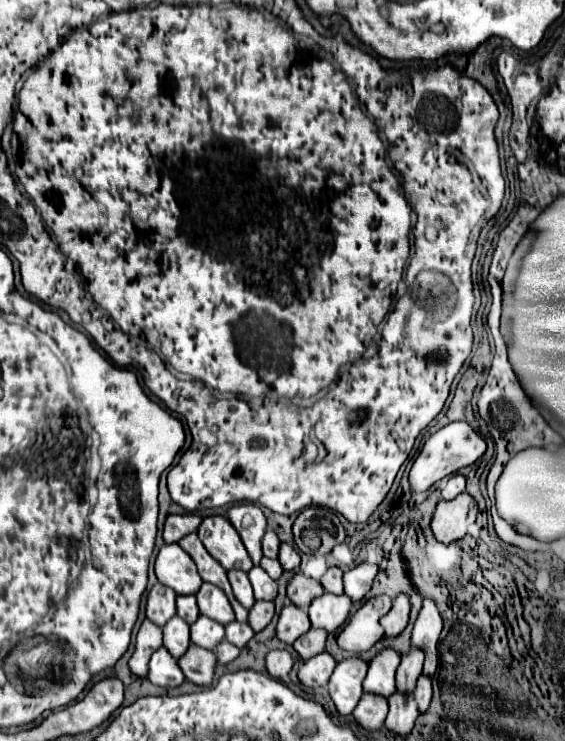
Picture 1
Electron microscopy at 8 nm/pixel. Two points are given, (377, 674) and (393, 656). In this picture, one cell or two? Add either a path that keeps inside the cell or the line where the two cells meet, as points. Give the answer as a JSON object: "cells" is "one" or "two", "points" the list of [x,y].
{"cells":"one","points":[[377,669]]}

